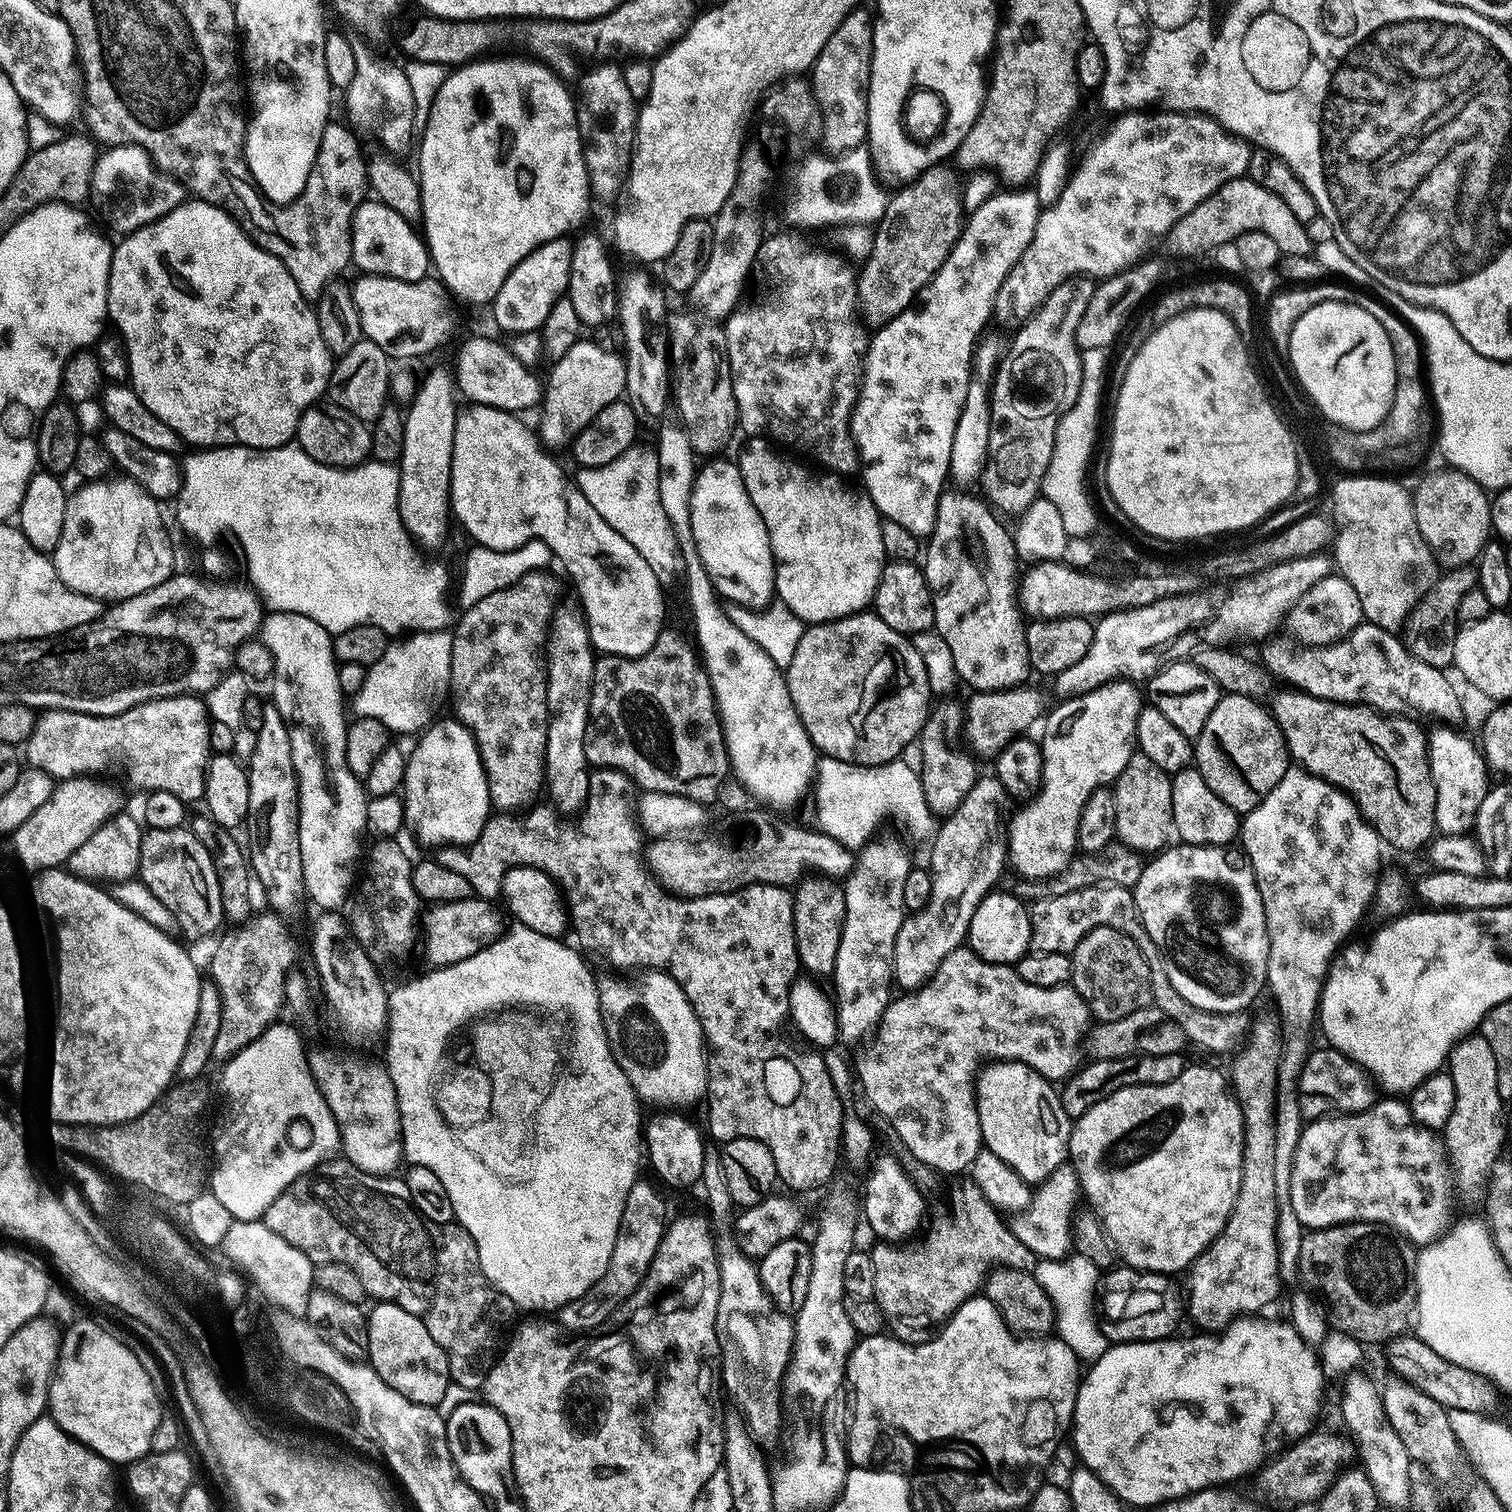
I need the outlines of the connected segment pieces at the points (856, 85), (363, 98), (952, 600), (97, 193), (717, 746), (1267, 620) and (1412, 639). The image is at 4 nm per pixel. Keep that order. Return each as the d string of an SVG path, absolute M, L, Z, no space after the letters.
M857 6L842 18L834 34L822 46L810 69L812 93L816 99L820 140L828 154L850 152L868 138L868 83L872 73L872 21L863 6Z
M349 35L348 41L354 53L355 64L354 79L344 92L351 118L349 121L359 131L378 134L378 140L386 146L387 153L400 154L396 152L402 151L414 135L414 98L411 97L410 82L406 79L404 68L380 59L368 46L369 41L363 35Z
M958 488L947 489L943 496L940 497L938 502L938 514L936 515L935 528L932 531L932 535L928 538L922 561L922 571L924 577L927 580L928 589L931 592L932 605L934 606L934 618L933 624L934 630L940 637L946 641L946 646L950 649L950 654L953 655L954 666L957 677L964 683L964 681L970 686L969 689L980 692L993 692L994 689L1008 689L1019 687L1023 685L1028 676L1031 677L1031 664L1029 662L1029 651L1026 649L1025 632L1026 627L1023 613L1019 608L1018 599L1018 577L1020 574L1019 561L1014 550L1014 541L1009 529L1006 530L1000 519L991 510L991 507L978 496L970 496L964 492L964 490Z
M117 144L105 149L97 157L95 168L92 171L91 195L94 200L96 198L96 204L103 220L112 231L118 233L118 236L136 232L142 226L160 220L170 210L182 204L187 194L187 187L183 181L167 172L160 171L153 162L152 156L136 144Z
M661 631L650 651L641 656L604 654L595 661L584 749L589 765L613 768L630 778L644 772L645 789L679 793L684 780L693 780L696 784L704 784L707 780L716 782L724 776L724 771L729 771L730 765L724 726L701 657L691 643L688 645L678 633L668 631Z
M1317 554L1274 565L1273 568L1276 572L1272 571L1272 576L1266 576L1262 572L1264 580L1245 579L1236 592L1236 602L1243 609L1242 627L1254 632L1256 640L1271 637L1272 627L1275 626L1276 620L1283 621L1288 611L1298 602L1298 598L1302 598L1302 594L1306 594L1306 590L1310 590L1314 582L1318 582L1324 576L1333 575L1334 560L1331 555Z
M1471 567L1453 568L1444 575L1437 579L1435 586L1420 599L1416 609L1408 615L1408 621L1404 623L1402 632L1404 646L1411 656L1441 670L1452 664L1458 631L1456 619L1458 602L1462 602L1462 594L1466 594L1466 590L1477 587L1476 574Z

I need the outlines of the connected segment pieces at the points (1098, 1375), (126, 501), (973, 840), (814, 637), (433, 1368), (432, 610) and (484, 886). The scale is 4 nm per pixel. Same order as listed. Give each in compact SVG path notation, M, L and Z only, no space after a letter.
M1260 1314L1241 1316L1227 1325L1219 1334L1196 1334L1189 1340L1151 1340L1150 1342L1134 1342L1133 1344L1112 1344L1096 1360L1091 1361L1092 1368L1083 1373L1080 1388L1076 1391L1076 1405L1070 1413L1072 1420L1072 1444L1080 1455L1079 1463L1095 1472L1116 1497L1125 1505L1133 1504L1136 1508L1148 1508L1163 1504L1165 1500L1179 1500L1192 1492L1200 1492L1213 1486L1228 1486L1231 1480L1240 1480L1257 1471L1269 1458L1276 1455L1285 1446L1303 1440L1313 1431L1312 1423L1320 1412L1320 1399L1324 1396L1326 1377L1323 1372L1321 1358L1297 1334L1291 1323L1280 1320L1263 1320Z
M124 476L117 480L105 478L81 483L81 488L69 495L66 518L62 522L62 538L54 553L56 573L64 585L101 602L134 599L166 582L174 573L174 544L168 541L168 528L160 513L161 505L137 480Z
M981 775L970 794L962 798L958 810L943 817L937 827L930 840L930 902L904 919L894 946L892 970L895 983L899 987L901 984L901 989L913 990L927 983L946 954L967 941L970 918L974 918L978 902L999 885L996 883L1000 880L1000 871L1006 868L1006 848L1001 841L1000 844L996 841L996 835L999 832L1001 835L1006 820L1004 803L1009 800L1007 790L995 775Z
M872 610L805 627L798 650L788 663L786 679L789 696L817 753L842 762L876 767L901 759L903 752L917 743L924 723L930 719L928 699L933 699L934 693L926 678L922 654L914 650L905 633L886 626Z
M376 1302L367 1313L368 1344L366 1356L372 1369L398 1394L410 1402L438 1406L446 1394L450 1383L448 1375L448 1355L434 1342L430 1330L426 1330L420 1317L410 1314L402 1306L387 1302Z
M217 446L207 450L189 451L183 457L182 471L184 477L180 493L174 498L176 520L180 523L181 530L196 540L208 540L212 536L212 524L217 524L220 528L229 528L236 535L236 540L244 551L244 560L248 563L247 579L260 593L269 609L278 612L301 612L318 622L331 634L350 630L350 626L359 624L373 624L389 634L411 634L415 631L442 632L453 623L454 612L452 616L451 606L444 601L444 595L448 592L448 568L436 560L419 560L416 557L417 545L409 536L400 517L400 469L395 463L369 458L352 468L335 468L310 458L310 454L306 454L298 446L283 448Z
M497 811L489 815L482 826L482 834L472 844L464 846L444 846L439 849L436 860L444 868L453 868L459 879L470 882L477 897L495 901L501 895L503 879L512 868L512 860L524 860L529 857L528 849L532 848L532 832L521 828L523 815Z

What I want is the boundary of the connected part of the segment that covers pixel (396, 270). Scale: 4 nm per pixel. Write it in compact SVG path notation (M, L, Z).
M375 198L361 200L352 215L351 263L357 264L361 273L389 276L406 282L418 282L430 272L428 246L423 235L410 221L402 218L398 210L390 210L390 206Z

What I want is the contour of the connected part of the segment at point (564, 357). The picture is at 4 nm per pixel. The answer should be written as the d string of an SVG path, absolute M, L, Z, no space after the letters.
M581 338L565 352L555 357L556 365L546 376L544 399L540 412L540 443L549 450L557 450L569 443L599 414L606 405L619 401L625 395L626 370L623 355L611 352L592 340Z

